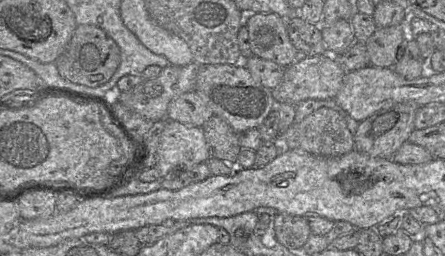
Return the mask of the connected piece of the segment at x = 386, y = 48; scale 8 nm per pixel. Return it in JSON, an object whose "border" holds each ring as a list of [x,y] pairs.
{"border":[[[402,25],[377,28],[365,42],[369,65],[393,68],[399,49],[404,44]]]}

